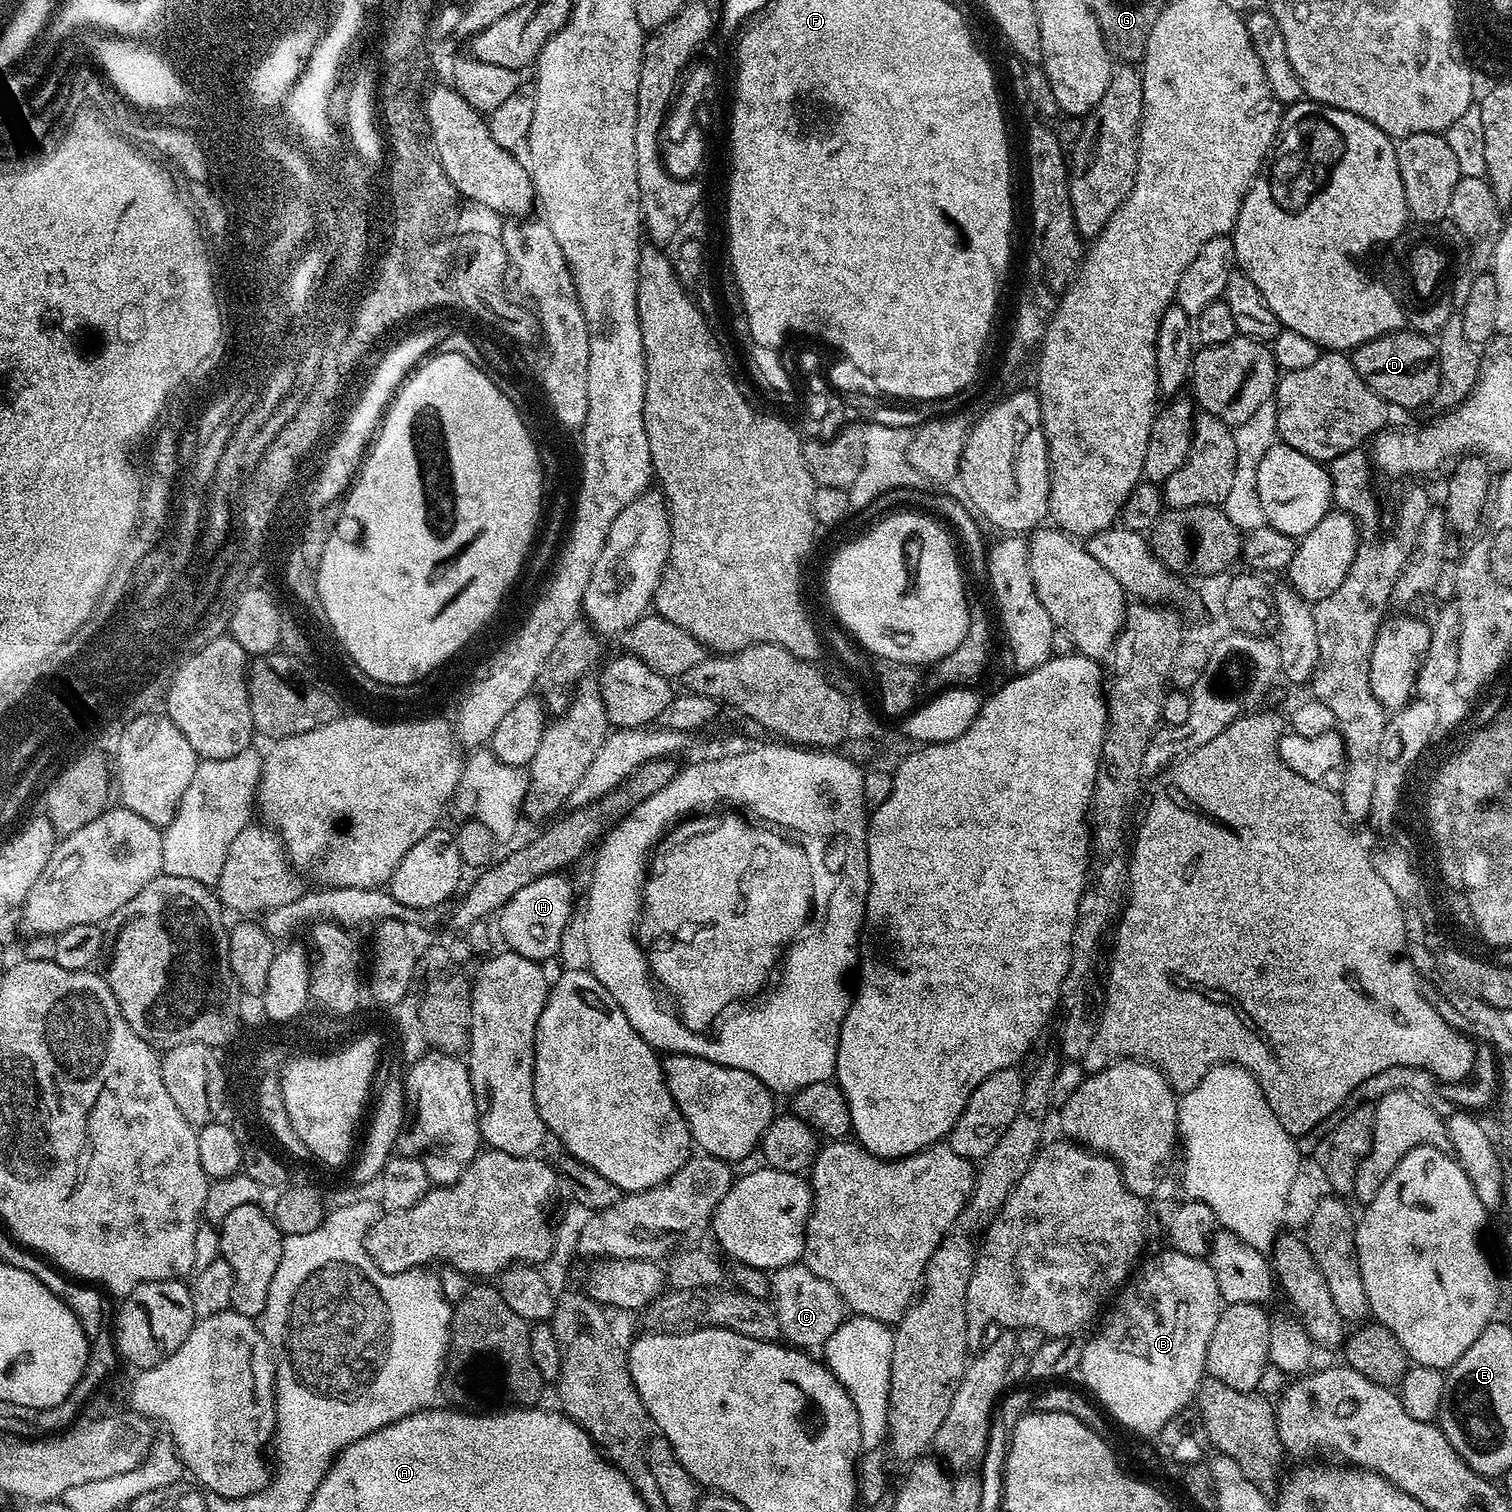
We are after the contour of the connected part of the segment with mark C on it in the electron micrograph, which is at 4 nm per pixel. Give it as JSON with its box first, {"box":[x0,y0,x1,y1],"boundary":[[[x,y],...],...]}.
{"box":[770,1262,846,1350],"boundary":[[[802,1262],[787,1264],[785,1268],[777,1268],[770,1276],[770,1303],[772,1309],[776,1311],[778,1326],[780,1327],[783,1339],[789,1345],[795,1346],[801,1350],[820,1350],[824,1343],[838,1330],[838,1326],[844,1323],[846,1319],[846,1305],[843,1298],[830,1286],[830,1282],[822,1282],[818,1274],[814,1274]]]}

